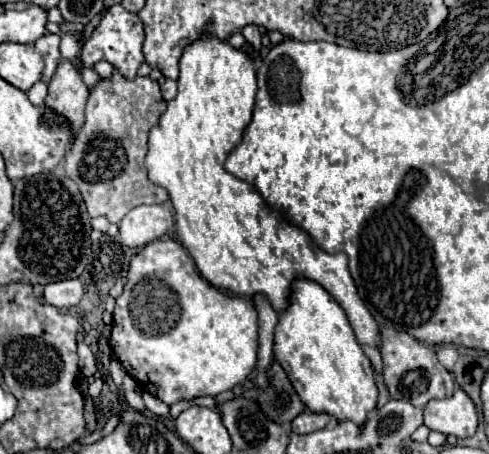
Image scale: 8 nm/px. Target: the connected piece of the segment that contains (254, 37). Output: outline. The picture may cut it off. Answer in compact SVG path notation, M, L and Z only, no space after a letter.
M247 24L247 26L243 28L243 36L245 36L245 40L247 40L255 50L261 48L261 34L259 34L259 28L257 28L255 24Z

